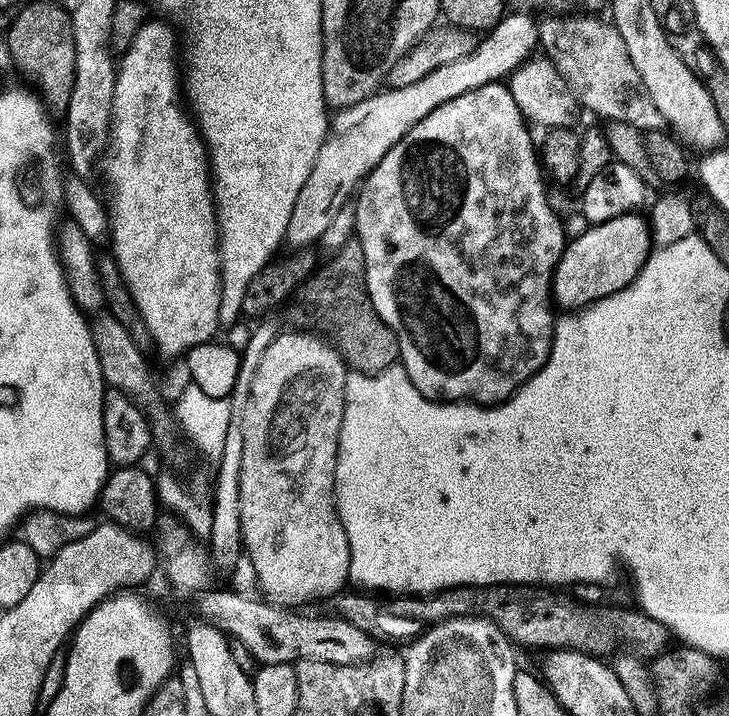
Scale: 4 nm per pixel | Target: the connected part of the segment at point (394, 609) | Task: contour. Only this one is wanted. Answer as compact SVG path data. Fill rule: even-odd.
M489 584L487 586L465 586L463 588L445 588L442 592L433 592L431 594L396 594L389 598L384 594L369 594L364 590L352 590L356 592L348 592L349 590L344 590L335 597L334 603L336 603L336 609L334 609L335 615L344 619L346 622L350 622L351 625L358 627L359 630L365 632L366 635L372 637L376 642L381 642L381 640L404 640L403 642L411 642L416 639L417 636L422 635L422 633L431 626L431 624L437 624L443 620L448 620L451 616L470 616L473 614L479 614L488 617L488 619L493 620L500 629L504 631L504 635L512 641L513 645L519 646L521 649L524 648L534 648L536 646L546 646L545 648L550 650L555 650L558 648L567 648L569 650L575 650L578 652L584 652L588 656L598 656L601 658L608 658L617 651L616 647L620 643L624 642L628 650L633 653L639 654L644 658L655 658L659 656L662 652L669 647L670 633L662 622L654 622L654 618L650 618L642 611L633 610L631 612L628 608L595 608L592 604L579 604L576 600L571 600L568 596L559 596L559 591L549 590L544 586L517 586L515 584Z

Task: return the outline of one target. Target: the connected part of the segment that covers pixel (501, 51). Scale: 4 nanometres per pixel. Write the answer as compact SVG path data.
M527 11L512 12L505 13L499 23L487 31L462 59L436 67L418 82L378 90L354 106L339 109L331 117L326 138L318 150L309 177L298 192L287 222L285 243L288 246L300 250L311 247L310 244L315 245L386 151L396 145L426 114L459 94L468 93L470 89L505 79L531 57L531 51L539 45L539 23Z

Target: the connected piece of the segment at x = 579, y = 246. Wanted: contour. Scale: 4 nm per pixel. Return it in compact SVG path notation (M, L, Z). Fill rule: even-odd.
M635 211L624 212L621 216L610 218L600 224L587 225L581 236L576 236L567 241L564 252L560 256L554 274L552 275L552 298L557 305L561 304L564 310L579 310L588 305L622 290L632 279L640 273L642 266L648 261L649 252L653 251L652 235L649 232L649 221L638 216Z

